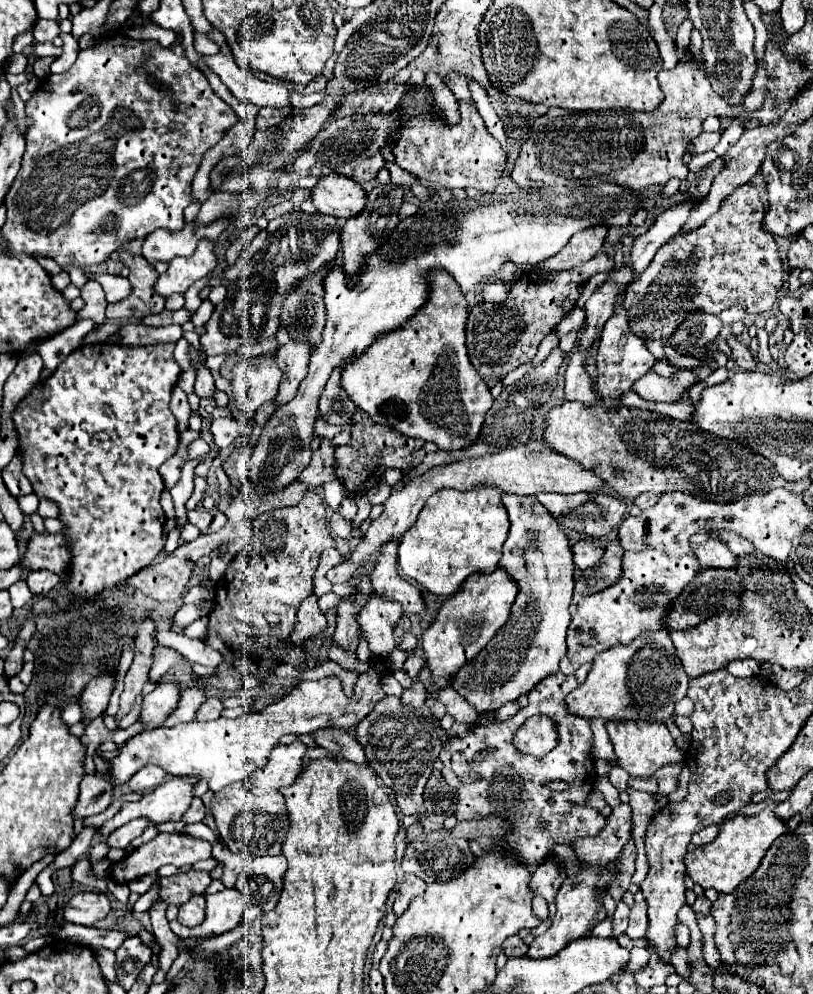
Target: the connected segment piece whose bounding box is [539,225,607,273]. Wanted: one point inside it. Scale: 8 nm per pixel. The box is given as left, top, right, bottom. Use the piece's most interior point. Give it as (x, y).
(582, 246)

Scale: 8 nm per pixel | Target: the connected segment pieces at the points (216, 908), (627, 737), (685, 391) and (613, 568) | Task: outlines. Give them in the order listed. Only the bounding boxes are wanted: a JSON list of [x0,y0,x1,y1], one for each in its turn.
[[169,887,249,937],[607,721,683,777],[633,369,701,403],[573,539,623,603]]

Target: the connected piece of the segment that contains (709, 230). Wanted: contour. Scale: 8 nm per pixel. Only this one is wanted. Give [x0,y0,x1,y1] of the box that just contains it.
[623,183,785,341]

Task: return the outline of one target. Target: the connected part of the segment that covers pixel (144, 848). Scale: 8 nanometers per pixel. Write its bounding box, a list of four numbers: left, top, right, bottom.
[111,833,211,883]

